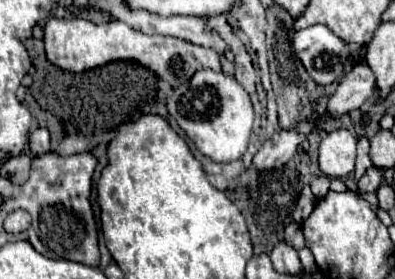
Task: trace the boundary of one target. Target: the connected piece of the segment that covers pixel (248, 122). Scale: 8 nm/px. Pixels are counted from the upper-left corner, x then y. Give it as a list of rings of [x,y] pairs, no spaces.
[[[211,69],[197,71],[187,83],[179,85],[167,97],[167,111],[193,141],[199,153],[215,163],[231,163],[241,159],[247,151],[249,133],[253,125],[253,105],[245,89],[235,77],[225,73],[215,73]]]

